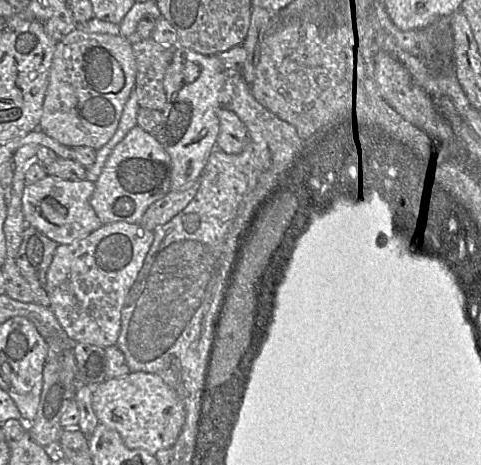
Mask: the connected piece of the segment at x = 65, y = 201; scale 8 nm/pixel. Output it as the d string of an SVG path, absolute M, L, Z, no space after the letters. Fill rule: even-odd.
M48 175L34 184L26 185L22 196L22 212L26 224L33 226L57 244L71 244L88 236L103 225L90 204L90 198L94 189L95 184L86 179L68 181ZM45 199L53 199L67 209L64 224L52 223L42 216L41 204Z

